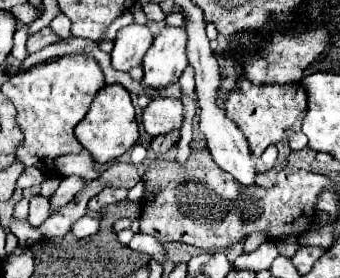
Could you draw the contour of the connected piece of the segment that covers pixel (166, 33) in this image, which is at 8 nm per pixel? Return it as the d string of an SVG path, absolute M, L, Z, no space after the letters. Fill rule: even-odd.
M163 28L143 58L143 88L165 88L175 84L187 68L187 32L183 28Z

